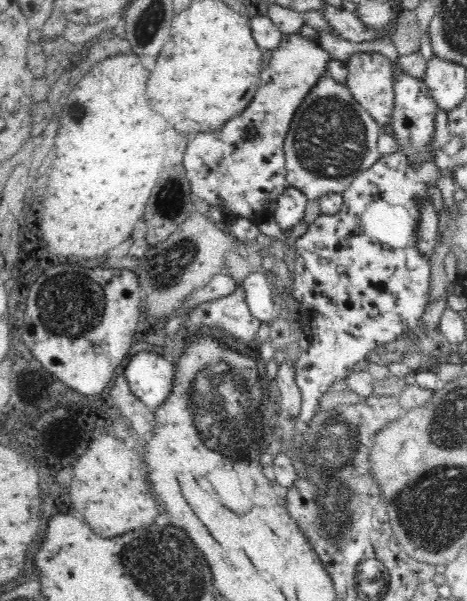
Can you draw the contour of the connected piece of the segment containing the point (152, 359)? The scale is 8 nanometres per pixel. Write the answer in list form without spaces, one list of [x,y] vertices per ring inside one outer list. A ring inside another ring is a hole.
[[[141,350],[133,355],[125,368],[131,392],[155,410],[173,388],[174,363],[155,353]]]

